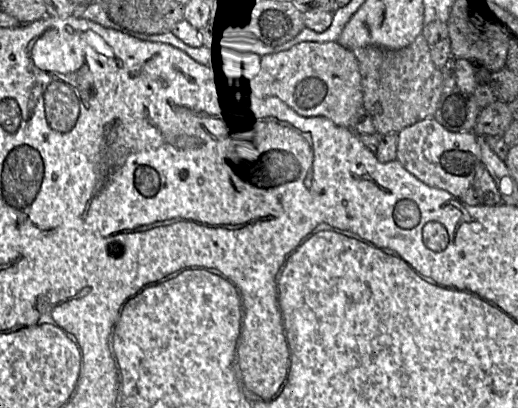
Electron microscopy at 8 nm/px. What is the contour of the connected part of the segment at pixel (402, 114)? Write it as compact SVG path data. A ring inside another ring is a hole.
M422 35L397 50L380 46L352 49L361 75L363 112L371 118L378 135L399 133L416 122L434 116L444 86L441 69L433 63L430 49Z

